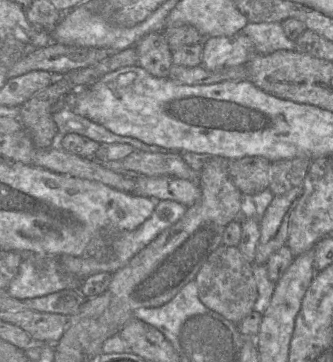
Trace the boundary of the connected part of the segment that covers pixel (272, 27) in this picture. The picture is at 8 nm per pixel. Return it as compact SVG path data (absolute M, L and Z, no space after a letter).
M248 22L240 33L252 41L255 53L271 54L277 50L295 50L295 42L284 33L281 23L251 23Z

